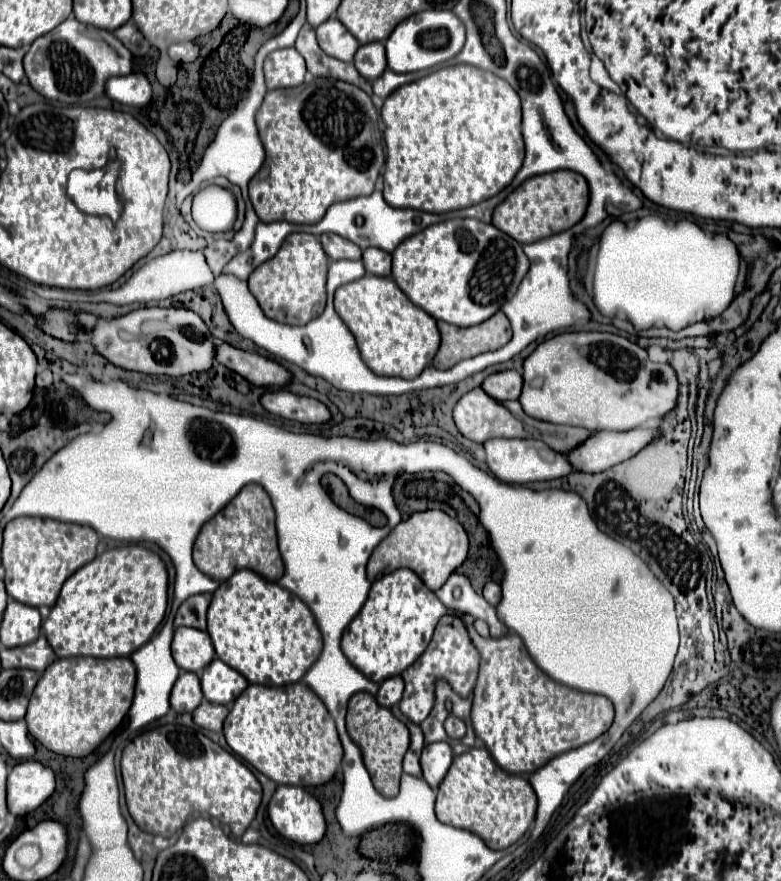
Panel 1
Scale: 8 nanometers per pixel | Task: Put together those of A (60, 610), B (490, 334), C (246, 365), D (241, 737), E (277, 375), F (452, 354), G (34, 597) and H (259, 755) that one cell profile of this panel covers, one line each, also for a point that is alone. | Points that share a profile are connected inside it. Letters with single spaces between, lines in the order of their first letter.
A
B F
C E
D H
G

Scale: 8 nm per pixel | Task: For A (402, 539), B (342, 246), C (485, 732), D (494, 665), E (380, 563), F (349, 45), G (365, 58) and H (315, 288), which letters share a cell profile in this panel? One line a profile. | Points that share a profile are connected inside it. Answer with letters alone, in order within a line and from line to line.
A E
B
C D
F
G
H

